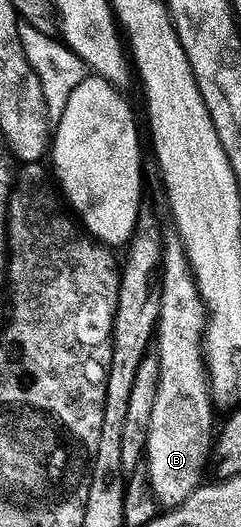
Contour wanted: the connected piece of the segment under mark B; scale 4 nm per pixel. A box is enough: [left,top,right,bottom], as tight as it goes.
[144,204,214,509]

